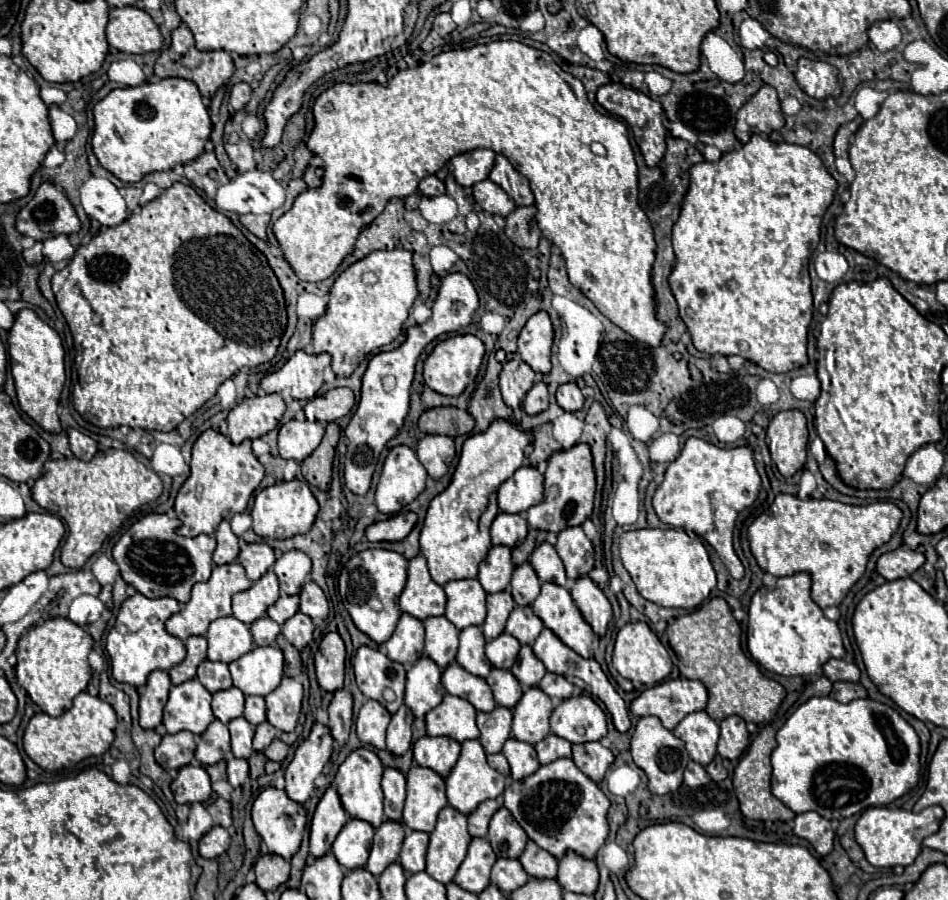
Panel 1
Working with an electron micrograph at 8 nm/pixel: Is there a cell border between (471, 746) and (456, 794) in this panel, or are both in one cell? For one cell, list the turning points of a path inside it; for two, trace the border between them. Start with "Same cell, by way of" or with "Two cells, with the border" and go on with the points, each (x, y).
Same cell, by way of (455, 784)

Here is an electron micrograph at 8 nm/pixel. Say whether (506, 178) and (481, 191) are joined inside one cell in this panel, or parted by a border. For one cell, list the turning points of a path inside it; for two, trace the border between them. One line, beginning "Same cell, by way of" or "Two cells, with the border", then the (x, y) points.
Two cells, with the border (488, 179), (495, 182), (495, 184), (501, 186), (501, 188), (503, 188), (503, 190), (505, 190), (505, 192), (515, 201), (516, 207)

